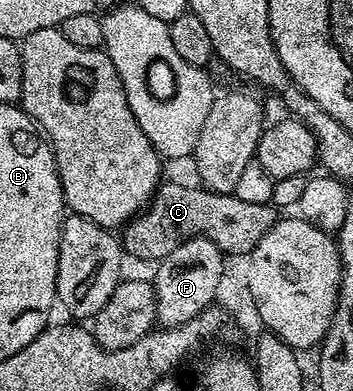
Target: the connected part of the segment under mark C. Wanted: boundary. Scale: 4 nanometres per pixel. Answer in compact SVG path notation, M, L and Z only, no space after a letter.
M165 180L157 185L148 208L141 209L122 229L122 249L125 254L160 262L174 247L191 237L210 239L229 258L247 258L262 243L266 231L278 220L278 210L271 203L246 203L230 193L213 193L210 189L179 185Z

